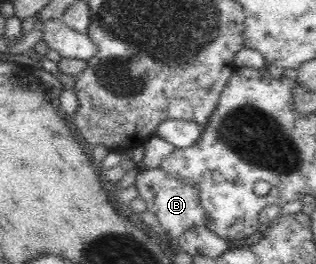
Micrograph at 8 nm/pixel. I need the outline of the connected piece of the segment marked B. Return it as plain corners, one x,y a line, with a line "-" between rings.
161,168
139,172
133,186
138,191
138,197
145,201
146,209
156,214
157,219
173,239
180,237
190,227
204,226
206,223
206,212
200,206
197,190
190,185
183,185
178,179
169,177

